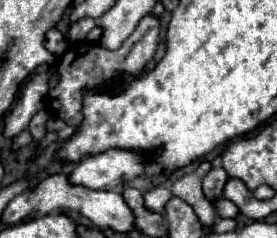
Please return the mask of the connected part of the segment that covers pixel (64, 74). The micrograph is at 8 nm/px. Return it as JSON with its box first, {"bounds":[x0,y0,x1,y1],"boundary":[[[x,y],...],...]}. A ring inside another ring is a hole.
{"bounds":[47,16,159,126],"boundary":[[[145,16],[135,32],[121,44],[119,50],[107,50],[101,44],[89,44],[89,42],[81,42],[81,44],[71,44],[67,48],[67,52],[61,56],[59,64],[57,64],[57,74],[59,74],[59,82],[55,88],[49,90],[49,98],[47,98],[47,108],[61,118],[63,122],[77,126],[83,120],[81,114],[81,92],[83,88],[105,88],[105,86],[113,86],[113,82],[117,80],[117,76],[121,72],[129,72],[129,74],[139,74],[151,60],[153,54],[159,46],[159,20],[155,16]]]}

